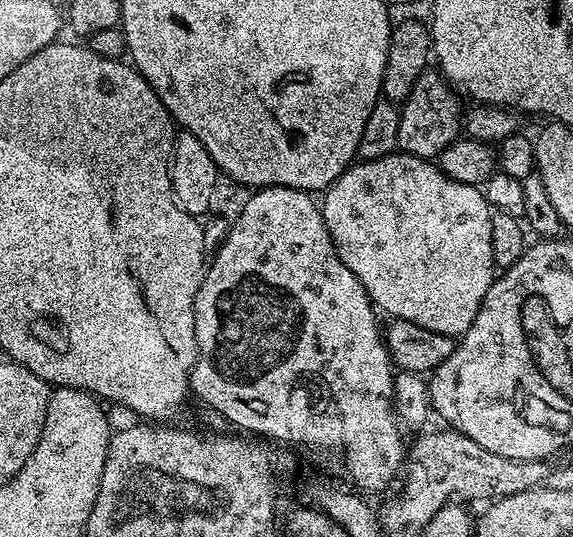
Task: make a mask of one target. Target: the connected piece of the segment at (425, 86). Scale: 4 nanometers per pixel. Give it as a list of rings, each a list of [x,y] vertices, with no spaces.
[[[426,69],[401,104],[398,149],[403,154],[423,159],[439,158],[442,149],[452,143],[462,129],[462,106],[460,107],[457,98],[457,92],[437,70]]]

